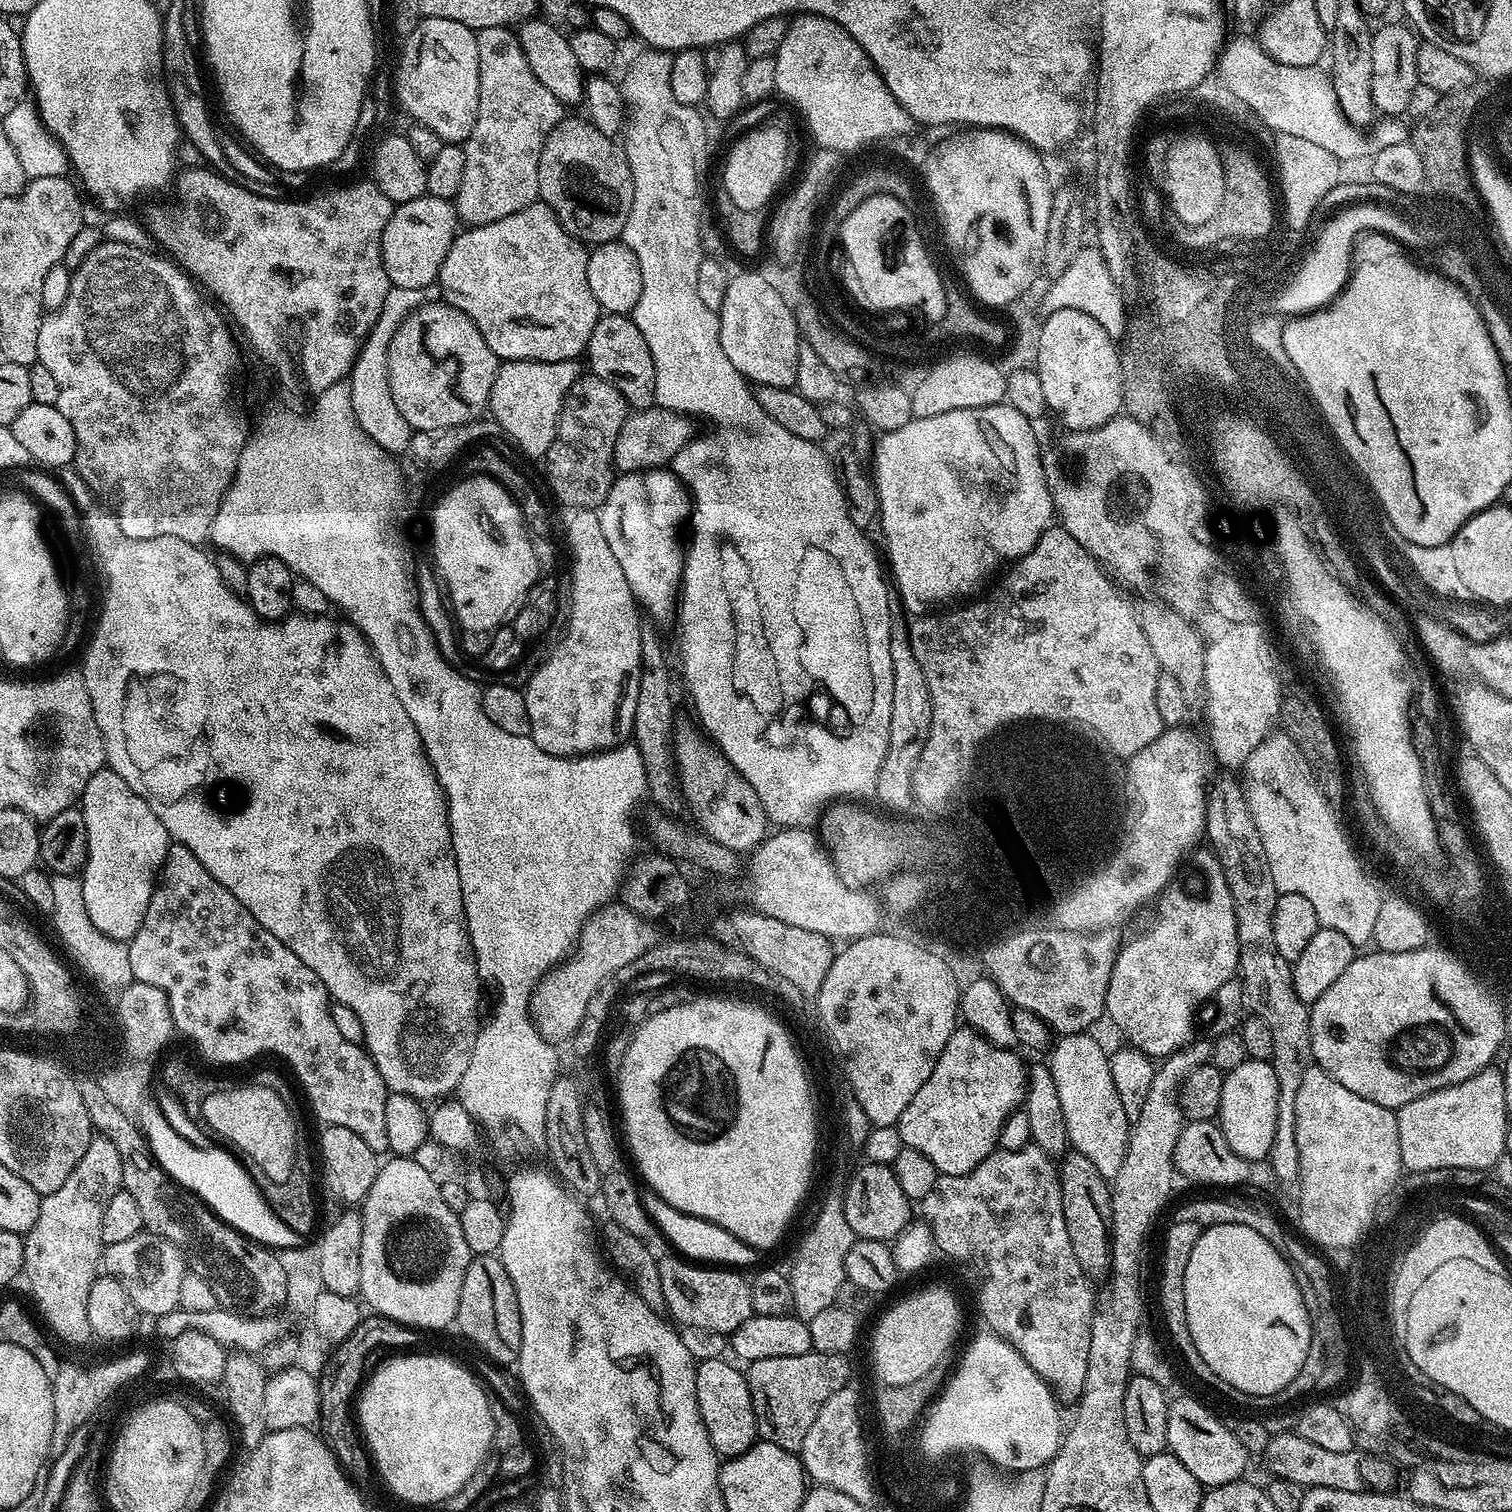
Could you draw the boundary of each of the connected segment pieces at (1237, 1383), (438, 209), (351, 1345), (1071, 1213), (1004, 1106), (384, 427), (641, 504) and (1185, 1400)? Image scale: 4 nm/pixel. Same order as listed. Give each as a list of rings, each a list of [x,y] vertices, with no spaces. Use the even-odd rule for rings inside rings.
[[[1237,1224],[1207,1225],[1201,1231],[1194,1250],[1190,1250],[1184,1293],[1190,1338],[1194,1338],[1198,1354],[1222,1382],[1230,1382],[1235,1390],[1242,1390],[1248,1395],[1268,1398],[1293,1382],[1302,1370],[1310,1350],[1311,1318],[1292,1269],[1278,1250],[1270,1246],[1262,1234],[1258,1234],[1258,1230]]]
[[[425,194],[405,204],[395,205],[392,217],[380,234],[380,261],[384,264],[389,285],[421,290],[427,289],[427,284],[435,285],[442,262],[457,235],[458,217],[451,200]]]
[[[372,1314],[361,1319],[360,1325],[352,1332],[351,1336],[347,1336],[344,1341],[335,1345],[332,1357],[325,1366],[325,1376],[319,1377],[320,1385],[320,1415],[318,1417],[319,1427],[322,1429],[322,1435],[332,1453],[336,1455],[341,1465],[346,1466],[356,1456],[356,1450],[350,1447],[347,1441],[346,1431],[349,1424],[344,1424],[344,1416],[353,1418],[354,1401],[357,1399],[358,1392],[352,1389],[352,1384],[361,1387],[362,1377],[365,1375],[364,1363],[370,1360],[373,1355],[368,1348],[368,1344],[375,1344],[378,1350],[384,1350],[384,1340],[396,1340],[396,1350],[404,1348],[403,1340],[400,1338],[400,1332],[396,1332],[396,1321],[388,1320],[379,1314]]]
[[[1075,1150],[1069,1151],[1058,1166],[1060,1193],[1062,1194],[1062,1214],[1066,1218],[1066,1234],[1070,1234],[1070,1246],[1074,1250],[1074,1258],[1084,1271],[1089,1281],[1107,1281],[1112,1271],[1112,1242],[1110,1225],[1112,1222],[1112,1189],[1109,1181],[1089,1161]]]
[[[958,1026],[954,1029],[930,1078],[922,1082],[922,1090],[918,1090],[910,1106],[902,1110],[898,1127],[904,1147],[918,1150],[918,1154],[926,1154],[926,1158],[934,1162],[937,1173],[942,1176],[966,1174],[974,1170],[974,1166],[978,1166],[991,1152],[997,1151],[1004,1123],[1025,1103],[1029,1085],[1029,1073],[1020,1061],[1021,1053],[1012,1050],[1011,1047],[992,1043],[987,1036],[981,1035],[971,1026]]]
[[[384,318],[372,327],[372,331],[368,333],[368,339],[365,340],[363,348],[356,356],[356,363],[352,366],[350,383],[354,414],[362,430],[366,430],[366,434],[370,434],[370,438],[374,438],[374,442],[378,442],[378,446],[382,446],[387,452],[401,454],[406,450],[414,430],[408,425],[406,418],[398,414],[398,406],[394,406],[394,398],[389,392],[388,343],[392,337],[392,330],[393,325],[387,324],[387,319]]]
[[[660,466],[617,475],[598,515],[602,535],[614,558],[618,558],[618,566],[622,566],[637,605],[656,620],[666,619],[671,612],[673,615],[685,574],[686,552],[682,540],[680,544],[680,523],[690,516],[690,493],[684,480],[675,471]]]
[[[1188,1396],[1173,1399],[1168,1406],[1169,1412],[1169,1440],[1167,1451],[1198,1478],[1198,1482],[1205,1489],[1217,1488],[1223,1484],[1233,1484],[1235,1480],[1245,1475],[1244,1467],[1250,1461],[1250,1454],[1238,1442],[1238,1438],[1227,1423],[1223,1424],[1215,1416],[1213,1409],[1199,1399],[1191,1400]]]

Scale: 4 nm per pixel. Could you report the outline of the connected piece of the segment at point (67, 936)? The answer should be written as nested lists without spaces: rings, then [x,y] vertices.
[[[53,875],[52,885],[54,910],[50,914],[50,920],[56,927],[61,942],[68,947],[69,954],[76,959],[77,966],[104,988],[121,990],[125,985],[133,983],[127,943],[107,936],[90,920],[90,914],[86,912],[86,898],[82,896],[80,880],[75,876]]]

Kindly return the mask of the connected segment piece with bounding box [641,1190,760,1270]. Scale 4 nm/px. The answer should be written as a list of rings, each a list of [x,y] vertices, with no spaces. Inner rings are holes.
[[[646,1190],[641,1193],[643,1208],[647,1210],[648,1218],[661,1233],[661,1237],[675,1247],[673,1248],[685,1259],[698,1264],[710,1266],[727,1266],[730,1268],[744,1269],[752,1265],[760,1256],[759,1251],[742,1242],[736,1235],[730,1234],[724,1227],[700,1219],[694,1215],[677,1210],[670,1206],[656,1192]]]

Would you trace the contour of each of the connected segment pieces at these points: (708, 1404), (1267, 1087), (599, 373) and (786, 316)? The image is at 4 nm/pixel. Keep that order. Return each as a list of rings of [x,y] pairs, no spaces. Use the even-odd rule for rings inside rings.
[[[724,1360],[699,1361],[696,1369],[696,1401],[702,1414],[702,1422],[706,1426],[706,1434],[710,1434],[710,1442],[716,1455],[721,1458],[740,1456],[750,1446],[757,1443],[756,1419],[754,1406],[750,1398],[748,1377],[732,1364]]]
[[[1249,1058],[1242,1066],[1225,1075],[1218,1123],[1230,1150],[1246,1161],[1268,1160],[1278,1122],[1279,1089],[1278,1078],[1267,1060]]]
[[[610,312],[601,315],[600,321],[588,339],[586,361],[591,375],[610,382],[626,398],[626,402],[636,410],[653,407],[654,394],[654,358],[650,354],[650,346],[646,346],[646,338],[642,338],[642,330],[632,321],[631,315]]]
[[[759,271],[740,272],[731,277],[726,286],[726,298],[722,298],[719,310],[720,341],[722,350],[726,350],[726,358],[738,370],[745,381],[752,380],[753,385],[765,384],[779,388],[792,388],[798,374],[798,346],[802,335],[796,323],[793,305],[788,305],[785,293],[774,289],[760,276]]]

